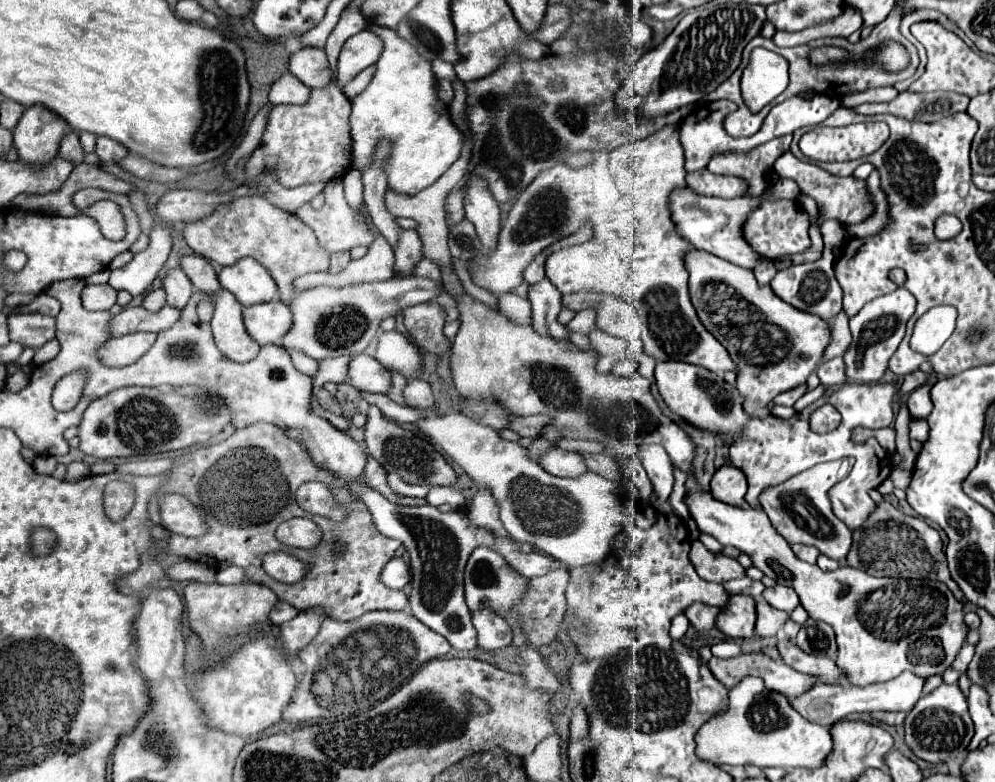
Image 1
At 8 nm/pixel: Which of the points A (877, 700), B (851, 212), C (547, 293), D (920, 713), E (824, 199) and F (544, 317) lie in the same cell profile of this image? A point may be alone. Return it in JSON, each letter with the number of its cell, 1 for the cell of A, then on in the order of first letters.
{"A":1,"B":2,"C":3,"D":4,"E":2,"F":3}

